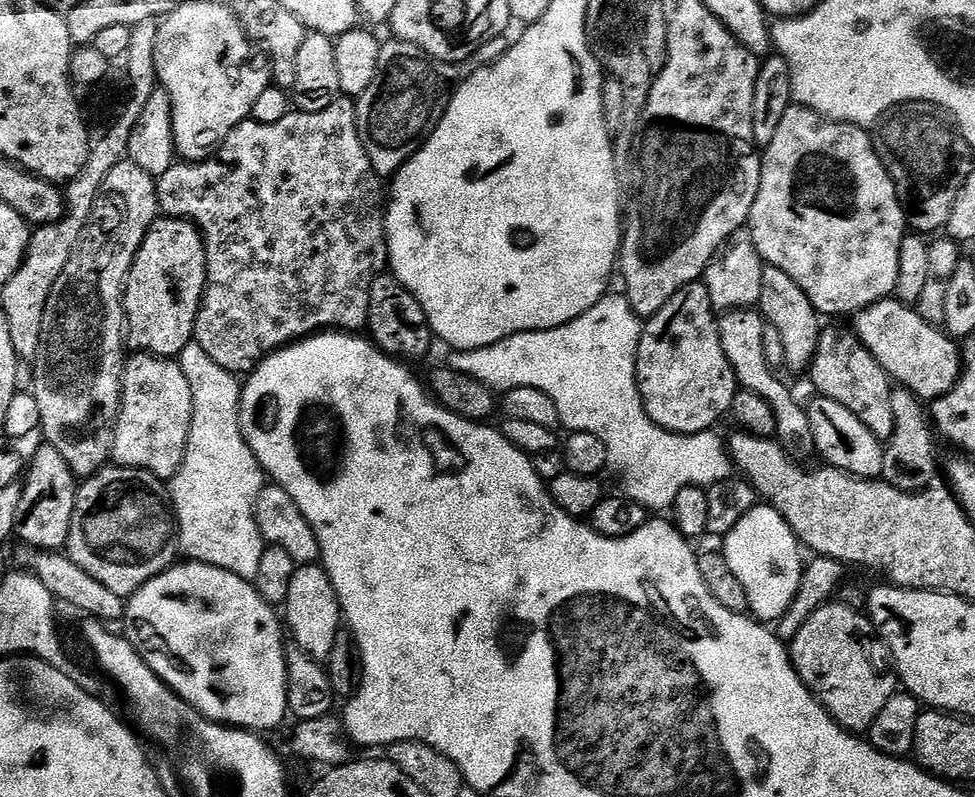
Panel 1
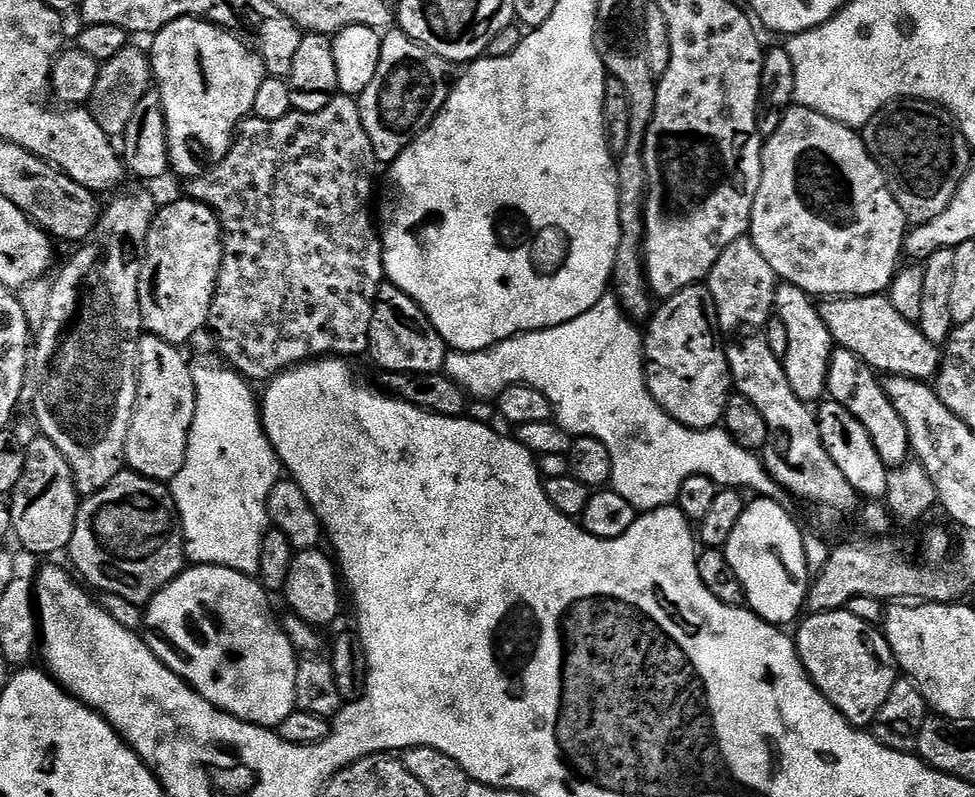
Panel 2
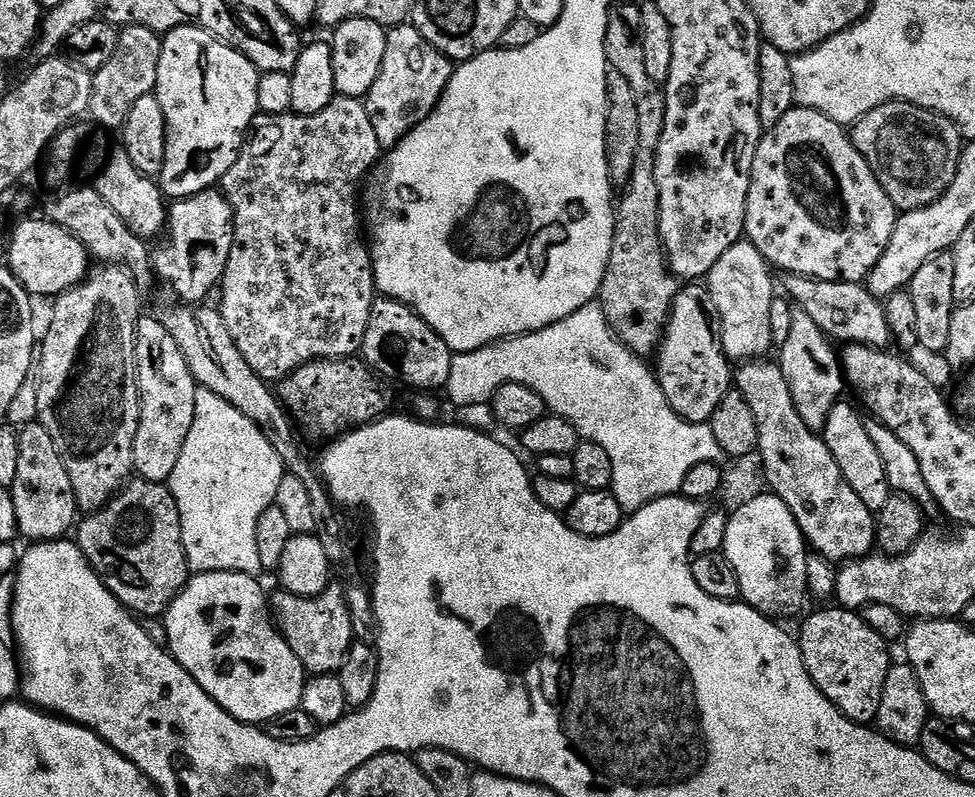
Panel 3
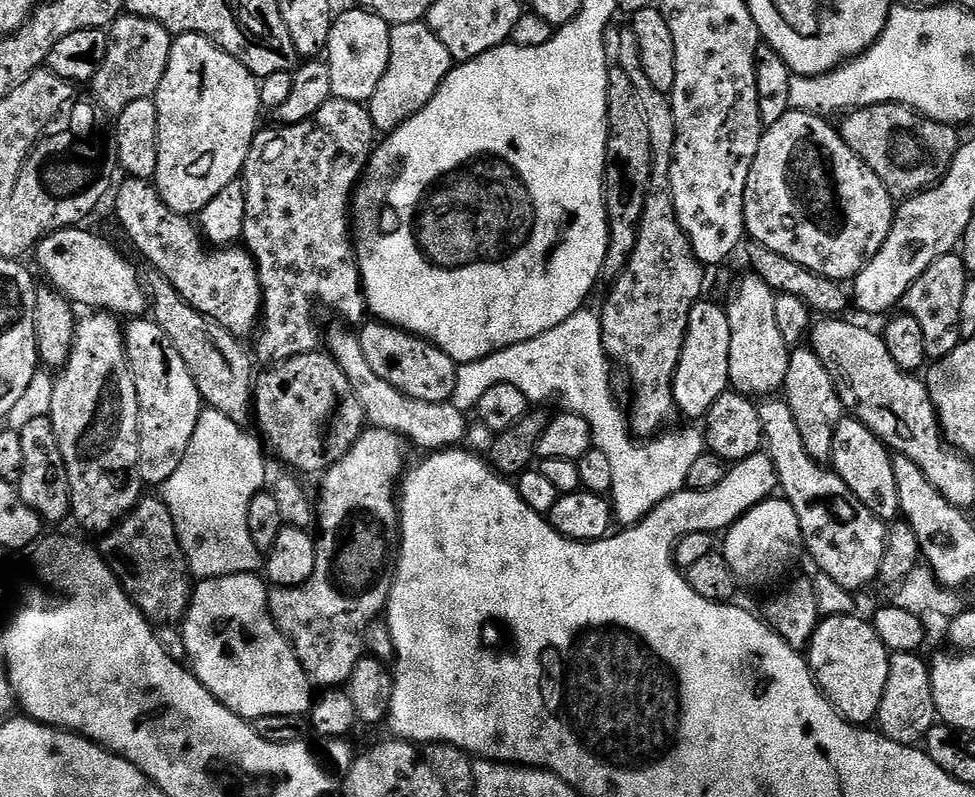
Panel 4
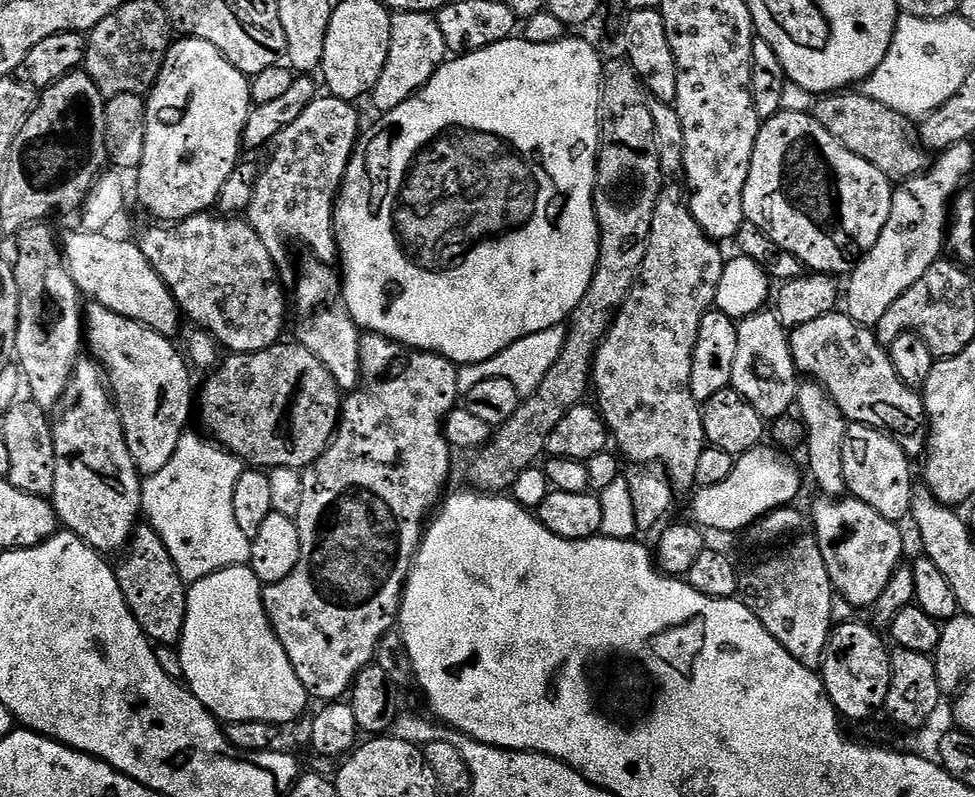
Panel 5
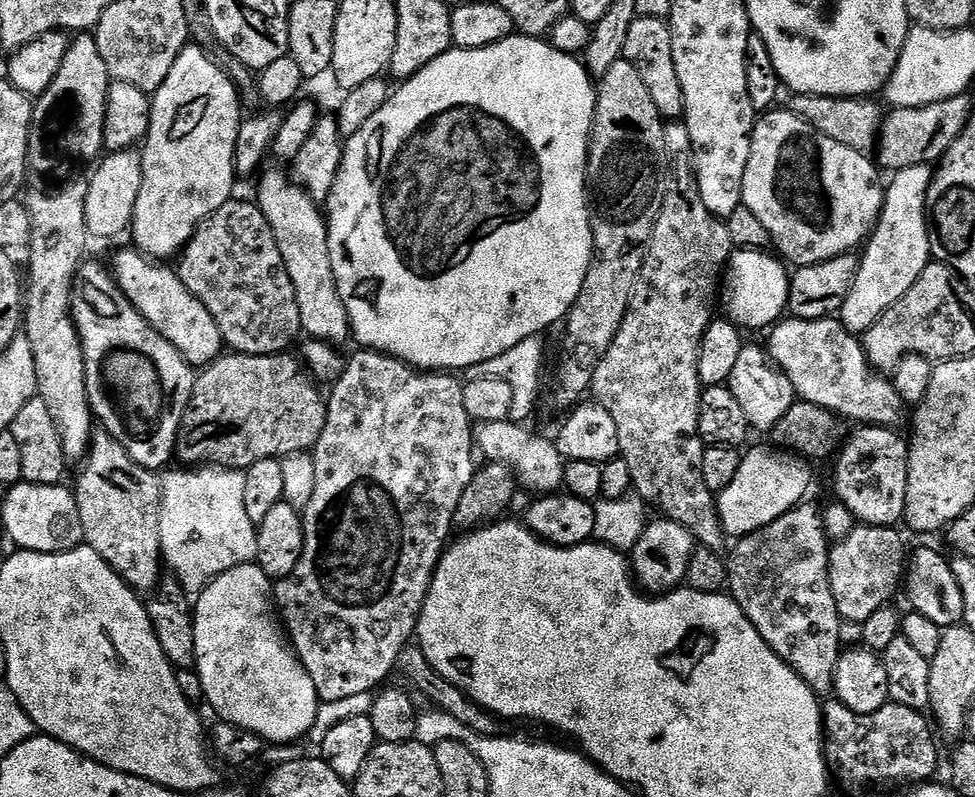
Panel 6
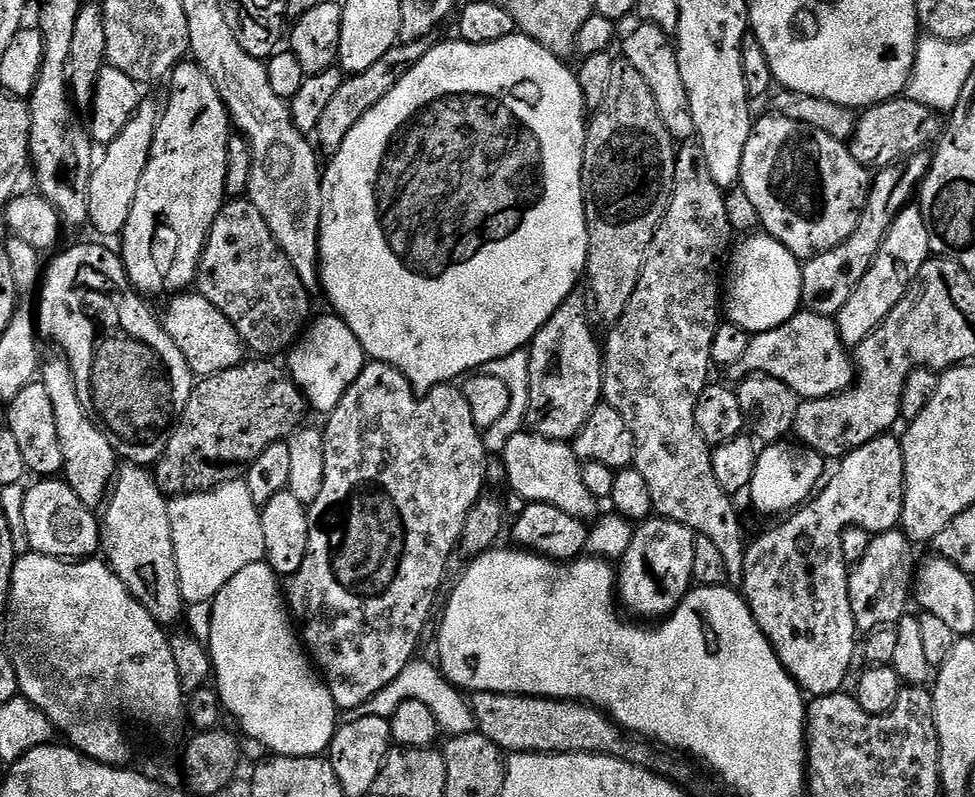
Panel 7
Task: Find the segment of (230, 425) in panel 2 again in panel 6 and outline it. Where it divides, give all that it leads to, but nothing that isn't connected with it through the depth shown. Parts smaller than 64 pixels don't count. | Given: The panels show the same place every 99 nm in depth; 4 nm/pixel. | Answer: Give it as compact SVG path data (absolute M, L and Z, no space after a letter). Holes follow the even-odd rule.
M196 466L191 470L180 470L184 472L169 471L163 477L160 493L162 494L162 506L160 507L160 550L162 560L165 565L172 567L171 575L177 584L188 594L199 594L204 591L204 587L214 578L218 578L226 570L237 568L243 564L253 563L257 559L256 551L256 530L257 525L250 522L250 514L246 514L246 502L244 501L244 487L246 486L246 478L244 472L234 468L222 468L219 466Z

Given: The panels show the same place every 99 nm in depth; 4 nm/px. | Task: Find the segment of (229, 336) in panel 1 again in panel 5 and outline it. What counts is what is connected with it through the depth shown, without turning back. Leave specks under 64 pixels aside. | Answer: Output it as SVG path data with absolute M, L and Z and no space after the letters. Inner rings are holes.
M320 94L299 118L294 118L276 136L270 145L272 157L268 165L259 173L255 181L255 192L250 207L250 220L261 233L281 232L288 240L297 240L317 252L317 257L335 257L338 252L336 243L336 202L340 188L344 184L344 175L350 166L352 156L361 143L360 116L356 113L357 105L351 100L343 100L331 94Z

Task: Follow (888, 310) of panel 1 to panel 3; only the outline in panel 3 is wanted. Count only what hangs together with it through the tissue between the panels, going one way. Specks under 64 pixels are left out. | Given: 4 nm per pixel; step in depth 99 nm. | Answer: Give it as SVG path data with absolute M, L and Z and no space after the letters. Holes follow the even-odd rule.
M794 272L783 277L786 296L799 311L810 314L810 319L818 325L833 341L844 340L845 345L865 344L871 348L887 349L893 343L892 327L884 313L884 305L863 283L851 284L850 282L826 282L822 278L810 278Z

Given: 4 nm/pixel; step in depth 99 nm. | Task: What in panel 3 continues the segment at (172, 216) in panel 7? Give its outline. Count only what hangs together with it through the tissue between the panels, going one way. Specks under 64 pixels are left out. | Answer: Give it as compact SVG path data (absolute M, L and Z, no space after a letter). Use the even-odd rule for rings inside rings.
M185 26L182 28L174 28L167 33L162 40L162 54L158 58L158 82L156 83L156 91L154 95L158 98L158 102L162 106L162 114L166 118L166 162L162 166L158 177L158 183L165 195L173 201L187 200L189 196L196 196L200 192L206 192L215 189L217 185L223 181L226 173L234 166L234 162L240 157L240 150L246 143L246 137L249 135L250 129L253 127L252 119L258 116L260 107L258 106L258 82L260 76L211 76L208 71L211 70L212 64L216 64L223 58L226 53L225 45L215 39L210 32L204 31L199 26Z

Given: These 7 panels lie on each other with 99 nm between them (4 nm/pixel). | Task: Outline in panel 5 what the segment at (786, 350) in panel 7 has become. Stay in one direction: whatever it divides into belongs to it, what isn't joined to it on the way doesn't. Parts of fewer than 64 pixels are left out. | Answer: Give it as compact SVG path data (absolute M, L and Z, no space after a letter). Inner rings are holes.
M835 310L824 317L815 318L790 332L793 361L805 377L824 385L834 398L838 410L849 422L879 428L891 436L909 458L923 457L928 451L928 411L924 409L923 395L917 389L906 386L894 370L885 345L878 342L875 331L863 324L855 324L843 311Z

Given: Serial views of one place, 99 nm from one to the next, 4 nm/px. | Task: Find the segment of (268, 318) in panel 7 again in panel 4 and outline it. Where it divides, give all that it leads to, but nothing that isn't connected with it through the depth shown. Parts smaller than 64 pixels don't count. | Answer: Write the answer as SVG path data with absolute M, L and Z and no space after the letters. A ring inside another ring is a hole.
M124 178L124 181L120 185L115 185L114 196L116 192L116 220L124 227L124 232L128 235L128 240L149 260L151 267L157 272L161 272L165 278L170 282L170 286L174 286L174 290L178 290L178 294L181 298L194 306L196 310L202 314L206 314L210 318L214 318L216 322L221 324L226 330L230 330L232 335L237 338L245 338L244 336L251 337L253 333L257 331L258 325L262 320L262 313L264 310L264 295L262 294L262 286L260 285L260 279L258 278L258 270L256 269L256 259L248 253L247 248L243 246L209 246L206 243L205 237L202 235L201 229L196 228L192 225L193 217L183 212L175 212L170 210L170 206L166 206L162 202L159 192L156 191L155 187L149 181L137 180L135 178Z

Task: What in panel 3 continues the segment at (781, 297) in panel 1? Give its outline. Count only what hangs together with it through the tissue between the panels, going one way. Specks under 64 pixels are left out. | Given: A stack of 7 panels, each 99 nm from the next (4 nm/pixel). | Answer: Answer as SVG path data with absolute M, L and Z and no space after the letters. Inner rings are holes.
M799 310L792 313L793 322L790 324L790 334L785 344L779 345L778 363L786 378L786 386L790 386L790 398L794 398L794 406L798 414L802 414L802 422L810 426L817 434L823 433L828 425L830 410L841 403L840 396L846 392L846 381L841 357L835 352L833 341L818 325L810 319L810 314Z

